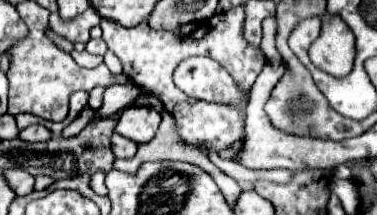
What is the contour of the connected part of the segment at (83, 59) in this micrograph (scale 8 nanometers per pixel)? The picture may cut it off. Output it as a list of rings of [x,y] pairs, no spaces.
[[[73,50],[71,56],[73,56],[73,60],[75,60],[79,66],[89,66],[89,68],[93,68],[93,66],[97,66],[97,64],[103,62],[101,56],[91,56],[89,52],[77,52],[77,50]]]

